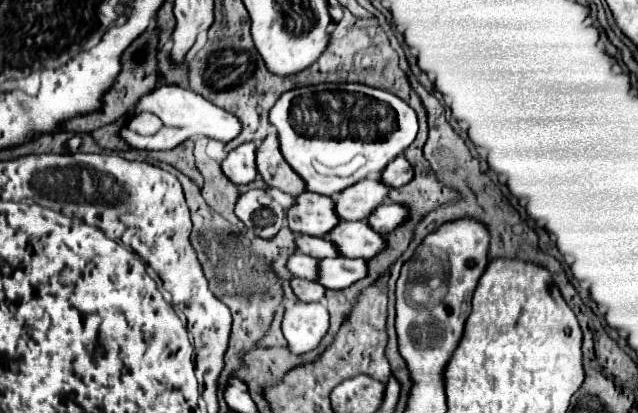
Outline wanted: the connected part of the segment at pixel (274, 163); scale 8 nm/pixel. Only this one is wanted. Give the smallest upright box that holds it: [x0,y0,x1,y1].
[256,130,306,194]

